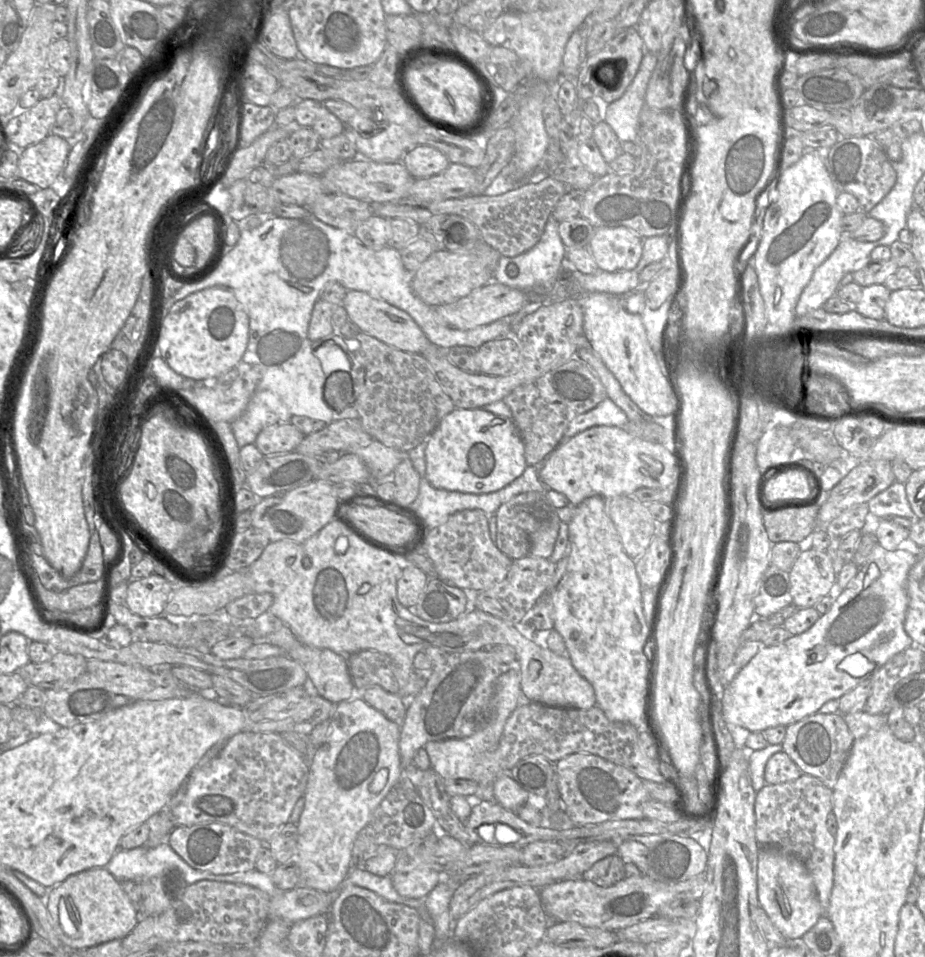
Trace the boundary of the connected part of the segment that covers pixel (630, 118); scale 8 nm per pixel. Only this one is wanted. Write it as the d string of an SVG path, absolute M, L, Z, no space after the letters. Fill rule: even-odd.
M646 52L625 93L605 109L604 122L611 127L621 142L636 140L639 116L645 105L646 90L657 62L656 54Z

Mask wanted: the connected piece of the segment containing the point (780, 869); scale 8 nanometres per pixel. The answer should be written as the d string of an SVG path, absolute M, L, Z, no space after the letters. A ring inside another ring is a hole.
M761 847L757 868L758 899L774 926L789 941L800 941L823 915L813 878L798 858L772 847Z

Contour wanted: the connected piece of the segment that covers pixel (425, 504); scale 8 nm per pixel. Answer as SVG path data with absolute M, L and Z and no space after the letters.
M427 440L421 442L418 446L407 453L407 457L411 460L413 467L419 474L419 492L417 498L411 504L413 513L421 520L423 525L429 530L435 528L448 520L448 518L457 512L463 510L479 509L486 514L495 514L497 509L505 502L509 501L514 496L524 492L547 492L550 489L538 477L537 468L532 465L527 465L523 473L514 479L511 483L502 489L484 494L472 494L458 491L450 491L445 489L437 489L433 487L426 477L426 460L425 449Z

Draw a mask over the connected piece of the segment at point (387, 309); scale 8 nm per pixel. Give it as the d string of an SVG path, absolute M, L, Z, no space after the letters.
M348 290L341 306L346 310L349 320L356 324L361 332L391 347L404 352L422 354L431 344L423 331L406 312L387 302L374 299L365 292Z

